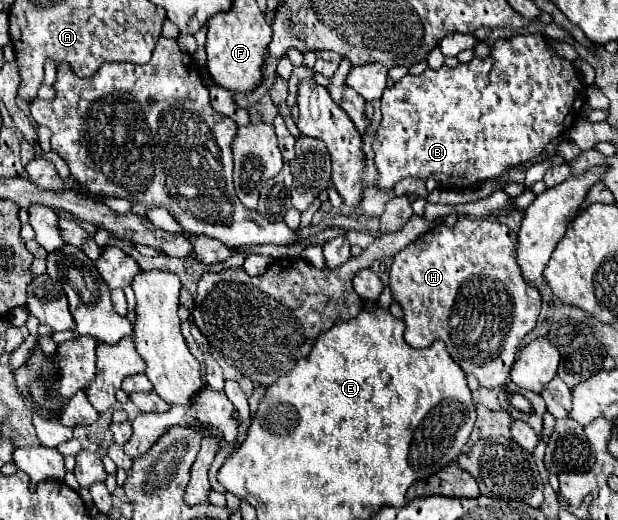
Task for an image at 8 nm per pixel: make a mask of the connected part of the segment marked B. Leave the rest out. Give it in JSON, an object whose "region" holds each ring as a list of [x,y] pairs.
{"region":[[[516,34],[512,38],[506,38],[506,40],[498,40],[492,44],[492,52],[488,58],[484,60],[478,60],[478,58],[472,58],[468,64],[458,64],[456,68],[448,68],[448,66],[442,66],[438,70],[424,70],[420,76],[412,76],[412,74],[406,74],[402,80],[396,82],[396,86],[392,88],[386,88],[384,90],[384,96],[382,96],[382,124],[378,128],[378,134],[376,134],[376,140],[374,140],[374,154],[376,154],[376,166],[380,170],[380,180],[378,180],[378,186],[380,188],[392,188],[396,182],[400,182],[402,178],[406,176],[414,176],[414,178],[420,178],[420,180],[426,180],[430,174],[434,174],[438,186],[444,186],[444,182],[452,182],[456,180],[458,184],[462,186],[472,186],[472,184],[478,184],[480,180],[488,180],[488,178],[496,178],[500,176],[506,168],[512,168],[512,166],[518,166],[522,162],[528,162],[532,158],[536,158],[548,142],[552,142],[552,138],[556,138],[558,134],[562,134],[566,128],[572,126],[576,114],[582,114],[582,106],[584,106],[584,100],[586,100],[586,88],[580,80],[580,74],[576,70],[576,66],[572,62],[568,62],[566,58],[558,56],[546,42],[544,34]]]}

